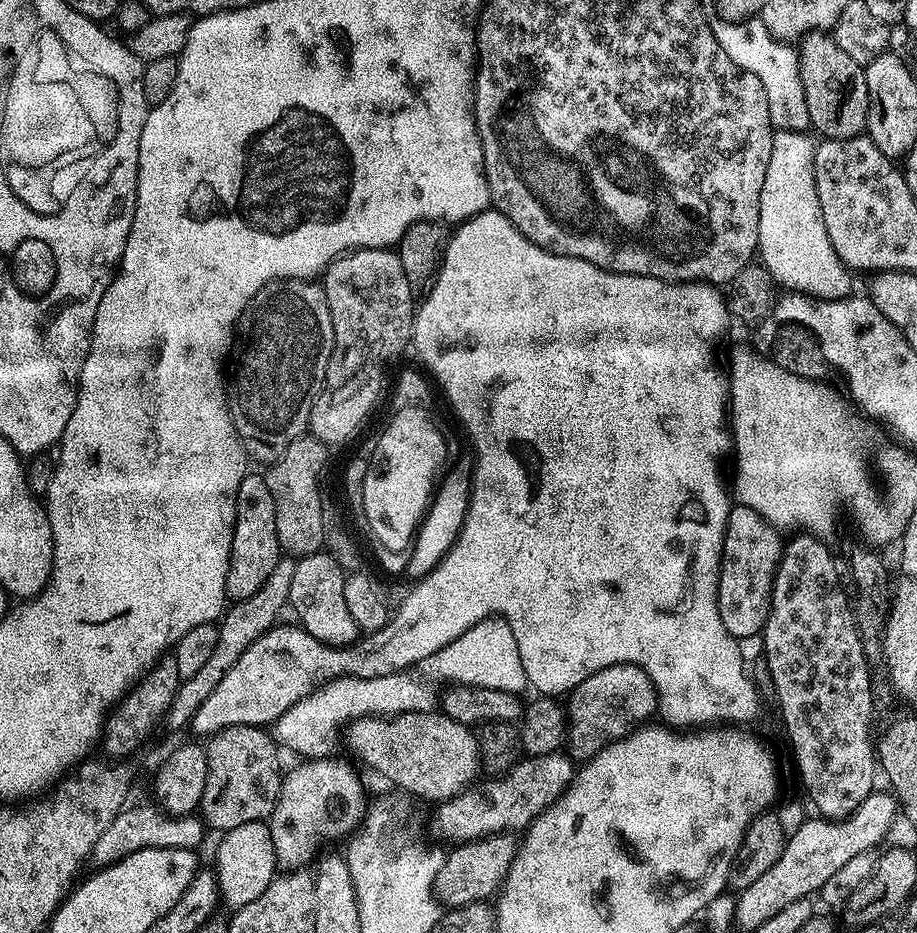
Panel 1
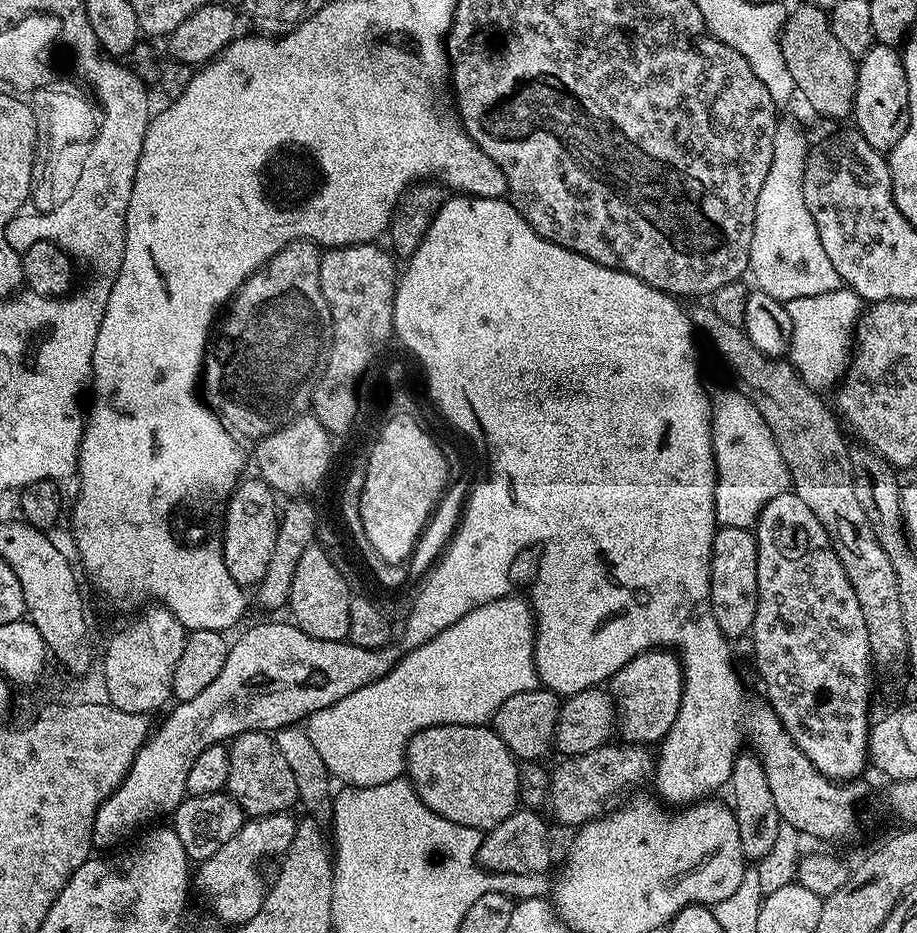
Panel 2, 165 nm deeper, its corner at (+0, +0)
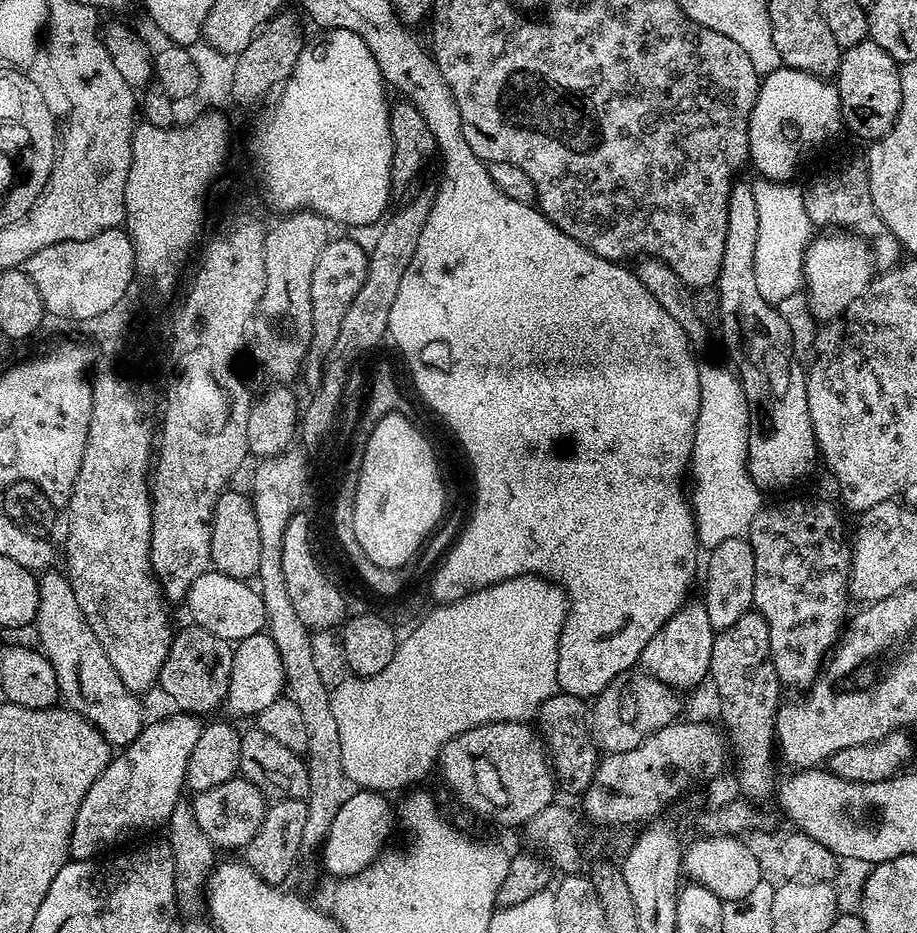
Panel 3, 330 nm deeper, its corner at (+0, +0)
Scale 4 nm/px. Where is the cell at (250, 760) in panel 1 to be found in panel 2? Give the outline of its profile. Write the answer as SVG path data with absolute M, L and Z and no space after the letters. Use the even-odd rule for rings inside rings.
M243 732L241 736L235 737L231 741L228 757L230 758L230 774L226 791L238 802L245 817L255 818L257 816L272 816L276 812L288 812L291 809L291 804L297 803L298 786L294 782L294 773L290 770L286 758L282 758L275 739L269 733Z

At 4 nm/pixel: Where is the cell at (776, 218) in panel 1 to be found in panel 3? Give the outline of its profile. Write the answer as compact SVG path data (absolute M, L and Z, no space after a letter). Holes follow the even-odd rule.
M761 179L753 185L758 213L758 237L754 250L754 279L758 294L774 305L801 291L805 250L812 241L814 225L806 214L803 191L793 183Z

